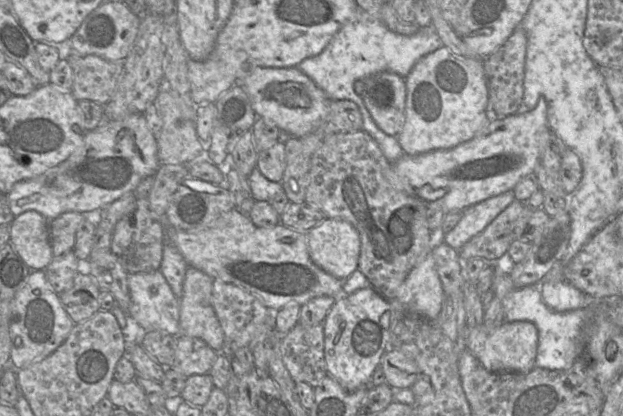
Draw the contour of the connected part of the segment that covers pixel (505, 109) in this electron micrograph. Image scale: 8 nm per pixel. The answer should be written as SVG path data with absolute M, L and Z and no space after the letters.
M520 27L507 40L483 60L488 86L488 106L492 118L510 116L523 110L523 81L525 70L527 36Z

